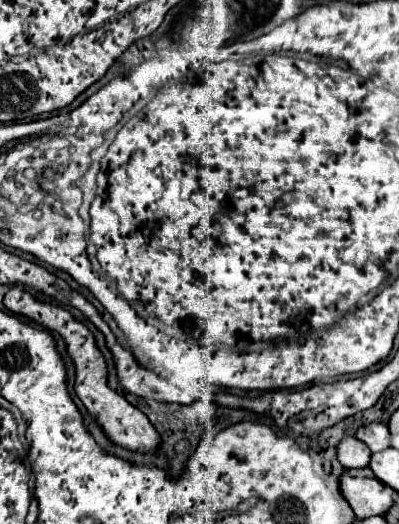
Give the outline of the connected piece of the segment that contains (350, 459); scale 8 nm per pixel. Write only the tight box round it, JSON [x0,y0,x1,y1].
[336,437,370,469]

